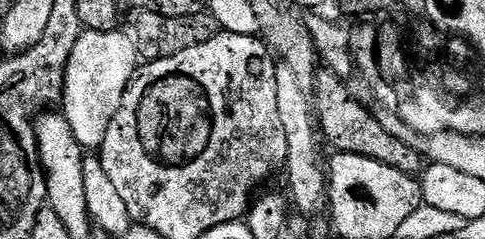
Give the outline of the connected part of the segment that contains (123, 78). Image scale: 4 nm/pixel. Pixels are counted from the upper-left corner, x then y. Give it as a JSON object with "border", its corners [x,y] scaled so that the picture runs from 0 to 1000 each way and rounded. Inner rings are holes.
{"border":[[[169,134],[155,180],[155,213],[146,213],[142,234],[134,301],[130,469],[138,515],[146,515],[155,582],[177,632],[206,628],[221,565],[221,531],[229,498],[237,498],[237,464],[245,464],[245,431],[254,431],[254,397],[287,289],[274,159],[264,134],[249,134]]]}

